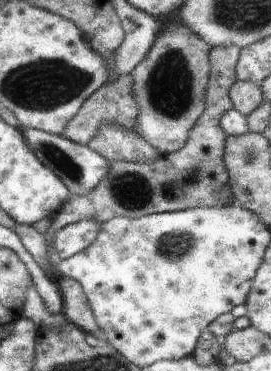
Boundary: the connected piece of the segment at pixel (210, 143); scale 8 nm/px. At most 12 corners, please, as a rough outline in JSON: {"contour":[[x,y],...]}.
{"contour":[[212,48],[206,111],[179,152],[108,161],[46,233],[235,204],[220,127],[238,48]]}

